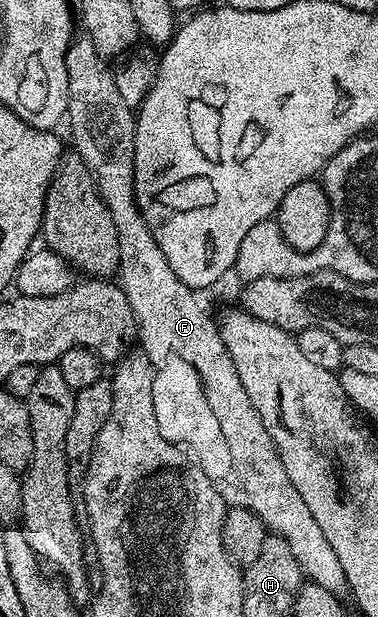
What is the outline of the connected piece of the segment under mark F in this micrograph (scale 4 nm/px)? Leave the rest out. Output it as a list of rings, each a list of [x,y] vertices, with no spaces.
[[[88,35],[74,36],[69,43],[65,62],[69,88],[67,126],[69,125],[69,133],[73,136],[73,145],[77,148],[74,149],[76,156],[80,157],[82,163],[91,171],[99,195],[107,211],[111,211],[111,219],[115,219],[121,260],[119,284],[127,295],[127,303],[131,303],[131,311],[137,320],[140,348],[153,365],[155,423],[159,423],[163,439],[177,446],[197,468],[205,472],[226,506],[246,509],[259,515],[270,534],[287,539],[291,553],[301,564],[302,574],[312,584],[323,587],[323,591],[331,591],[331,595],[344,598],[349,593],[347,575],[343,575],[343,567],[339,567],[339,559],[331,548],[331,543],[327,543],[319,523],[315,523],[315,515],[311,515],[307,503],[303,503],[303,495],[295,491],[295,483],[291,483],[291,475],[287,475],[287,467],[283,467],[283,459],[271,435],[267,435],[267,427],[263,427],[259,411],[255,411],[247,391],[243,391],[243,382],[239,379],[239,371],[235,371],[235,363],[231,363],[231,355],[221,338],[218,322],[209,314],[209,309],[201,298],[204,296],[187,283],[183,283],[183,279],[179,279],[175,271],[171,271],[167,255],[159,251],[159,243],[155,243],[155,235],[147,219],[141,214],[135,195],[137,118],[135,111],[127,107],[127,103],[123,103],[119,87],[115,87],[115,73],[112,68],[109,70],[110,62],[97,54],[95,43]]]

